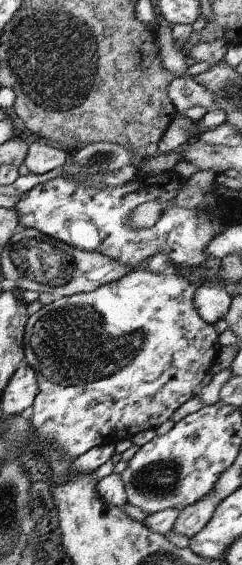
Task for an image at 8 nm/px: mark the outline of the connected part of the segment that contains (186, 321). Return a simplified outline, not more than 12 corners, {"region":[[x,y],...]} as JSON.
{"region":[[173,272],[31,314],[31,426],[69,459],[197,395],[218,333]]}

